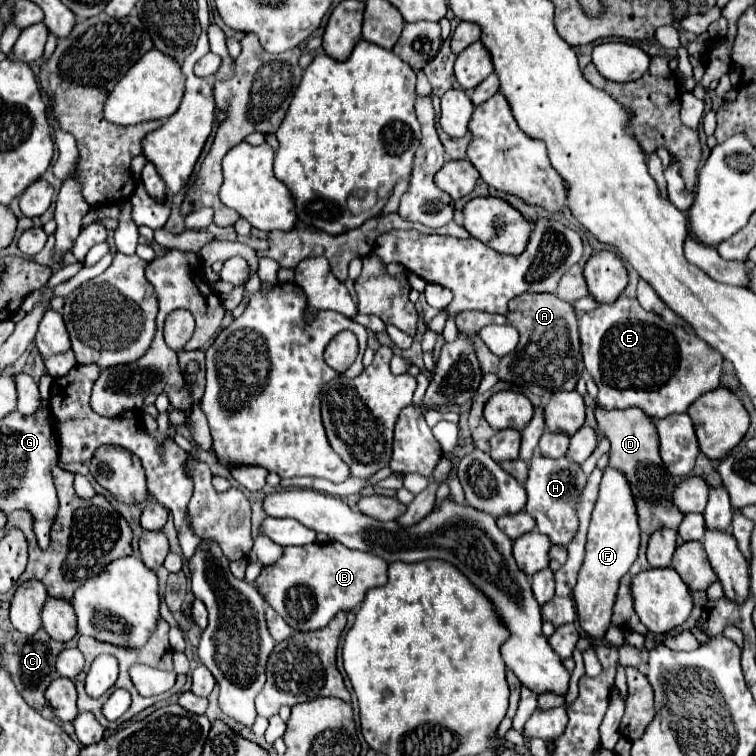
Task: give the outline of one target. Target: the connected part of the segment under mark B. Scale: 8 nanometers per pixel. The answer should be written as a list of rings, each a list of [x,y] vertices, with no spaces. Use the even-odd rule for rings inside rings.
[[[338,542],[286,546],[284,556],[264,566],[256,578],[256,588],[262,598],[298,632],[324,628],[340,610],[354,610],[370,588],[388,582],[388,564],[370,552],[350,550]]]

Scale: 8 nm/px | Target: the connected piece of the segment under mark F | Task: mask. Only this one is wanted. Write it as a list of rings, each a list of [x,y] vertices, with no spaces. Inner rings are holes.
[[[608,466],[602,474],[598,500],[592,510],[592,520],[588,528],[586,558],[574,588],[578,622],[592,640],[602,640],[608,630],[620,578],[634,564],[638,556],[638,546],[640,546],[640,530],[638,530],[636,504],[630,492],[630,484],[622,472]]]

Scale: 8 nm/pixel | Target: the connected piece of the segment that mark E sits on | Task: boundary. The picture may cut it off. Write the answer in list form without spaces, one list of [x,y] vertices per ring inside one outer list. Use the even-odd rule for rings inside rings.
[[[620,296],[614,304],[602,304],[580,318],[580,340],[584,366],[598,386],[598,406],[602,408],[642,408],[652,418],[666,418],[674,412],[686,412],[704,392],[720,384],[724,358],[714,348],[706,346],[700,338],[682,326],[666,324],[658,314],[646,312],[636,298]]]

